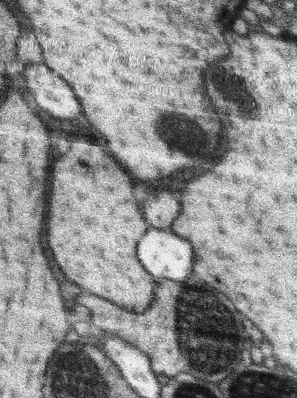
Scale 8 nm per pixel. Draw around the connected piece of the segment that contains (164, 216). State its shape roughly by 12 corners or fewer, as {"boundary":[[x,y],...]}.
{"boundary":[[154,192],[144,202],[150,226],[170,230],[180,204],[170,192]]}

